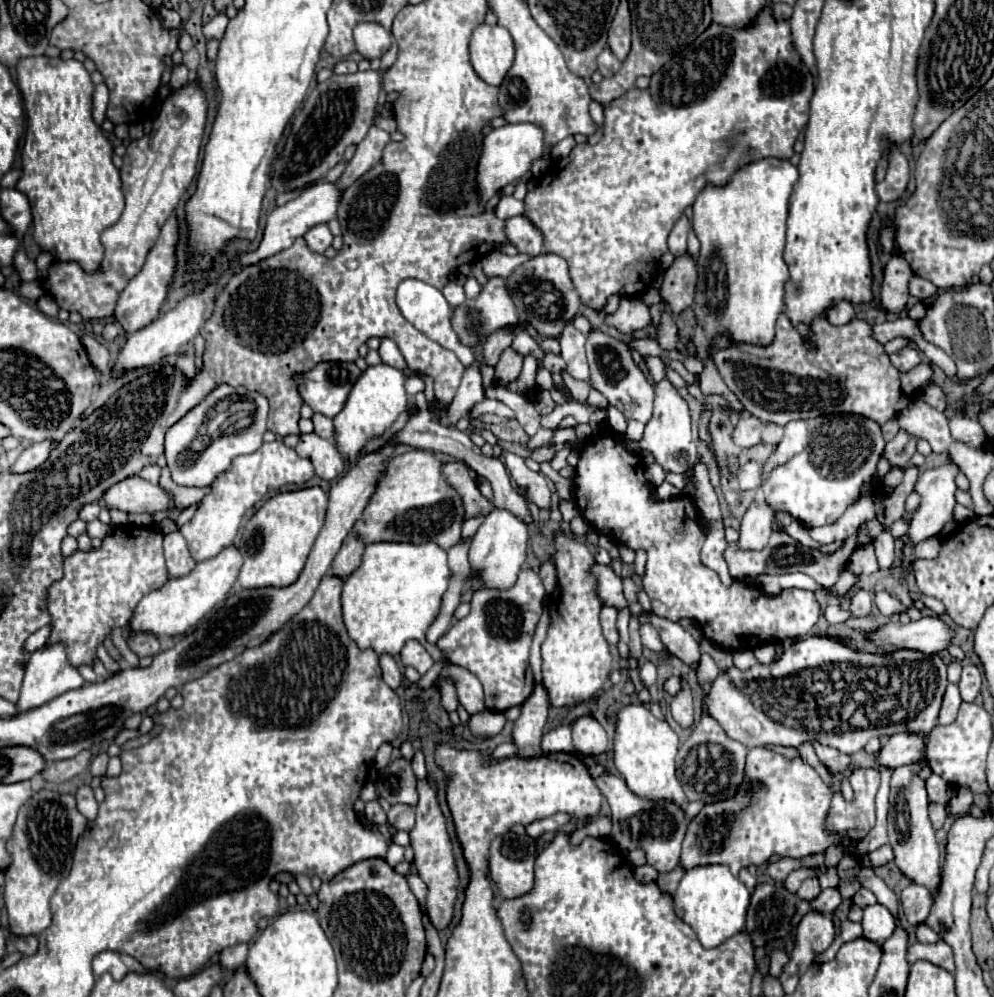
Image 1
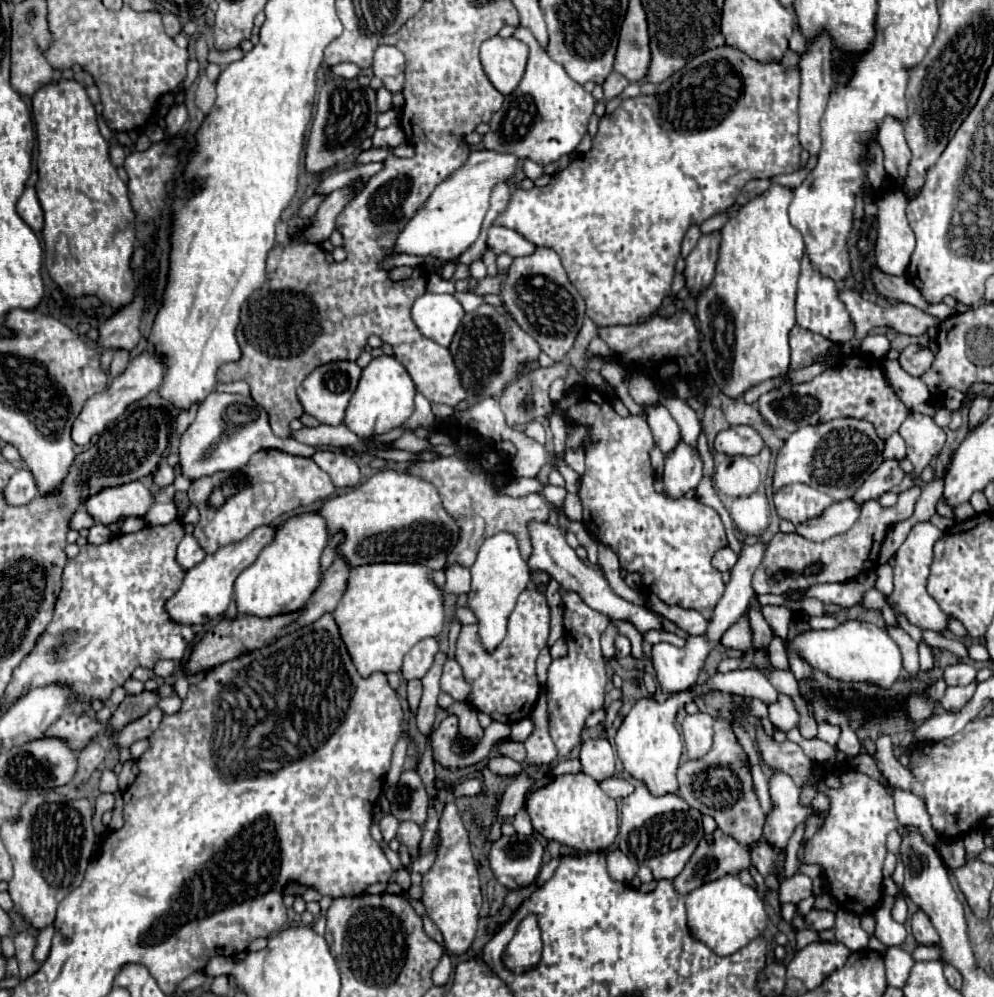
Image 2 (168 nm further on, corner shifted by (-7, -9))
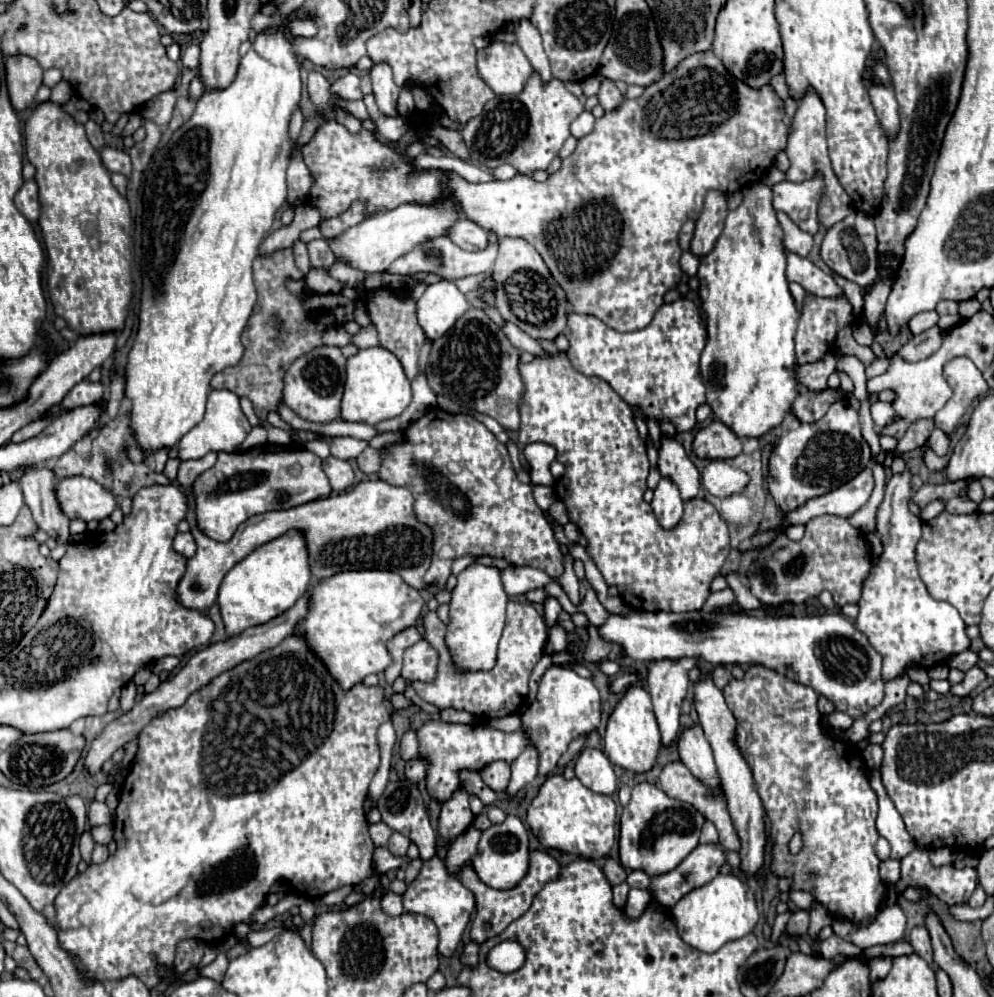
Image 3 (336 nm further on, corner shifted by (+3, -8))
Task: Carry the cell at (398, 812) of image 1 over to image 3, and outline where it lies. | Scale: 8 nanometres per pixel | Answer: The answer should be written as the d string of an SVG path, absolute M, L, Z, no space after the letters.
M393 833L391 839L389 839L389 845L387 845L387 847L389 847L389 851L391 851L395 857L405 857L409 845L411 845L411 841L409 841L405 835L401 835L401 833Z

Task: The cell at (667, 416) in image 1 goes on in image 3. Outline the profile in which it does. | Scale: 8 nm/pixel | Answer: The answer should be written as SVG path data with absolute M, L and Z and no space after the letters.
M661 477L659 485L655 489L651 507L653 507L653 513L663 529L673 529L683 517L683 501L679 497L679 491L665 477Z

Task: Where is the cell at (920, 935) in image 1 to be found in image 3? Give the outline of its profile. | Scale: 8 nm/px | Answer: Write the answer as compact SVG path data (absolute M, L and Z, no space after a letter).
M873 959L869 961L869 977L871 981L881 981L889 973L889 959Z

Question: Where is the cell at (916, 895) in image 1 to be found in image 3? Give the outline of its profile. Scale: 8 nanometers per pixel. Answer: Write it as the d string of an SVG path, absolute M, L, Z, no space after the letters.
M915 927L911 929L911 945L915 949L915 953L919 957L923 957L933 969L937 967L935 961L933 961L933 947L931 947L931 937L929 937L929 931L925 927Z

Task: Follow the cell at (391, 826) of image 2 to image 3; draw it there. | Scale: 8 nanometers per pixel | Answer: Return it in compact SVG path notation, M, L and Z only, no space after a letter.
M377 823L377 825L369 827L369 833L371 833L371 839L373 839L375 847L385 847L387 841L389 841L391 829L385 823Z

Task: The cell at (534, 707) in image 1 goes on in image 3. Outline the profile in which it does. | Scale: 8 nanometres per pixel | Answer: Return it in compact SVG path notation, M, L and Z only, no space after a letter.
M469 827L463 835L459 835L453 845L447 849L447 855L445 855L445 867L447 871L457 877L465 865L465 861L469 861L475 851L477 851L477 843L479 843L479 835L481 831L477 831L475 827Z

